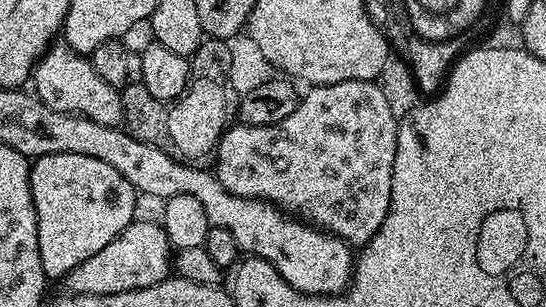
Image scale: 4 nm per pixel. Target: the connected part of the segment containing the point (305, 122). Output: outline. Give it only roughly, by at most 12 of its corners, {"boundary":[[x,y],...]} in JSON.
{"boundary":[[371,80],[221,134],[217,181],[350,246],[391,206],[398,117]]}

